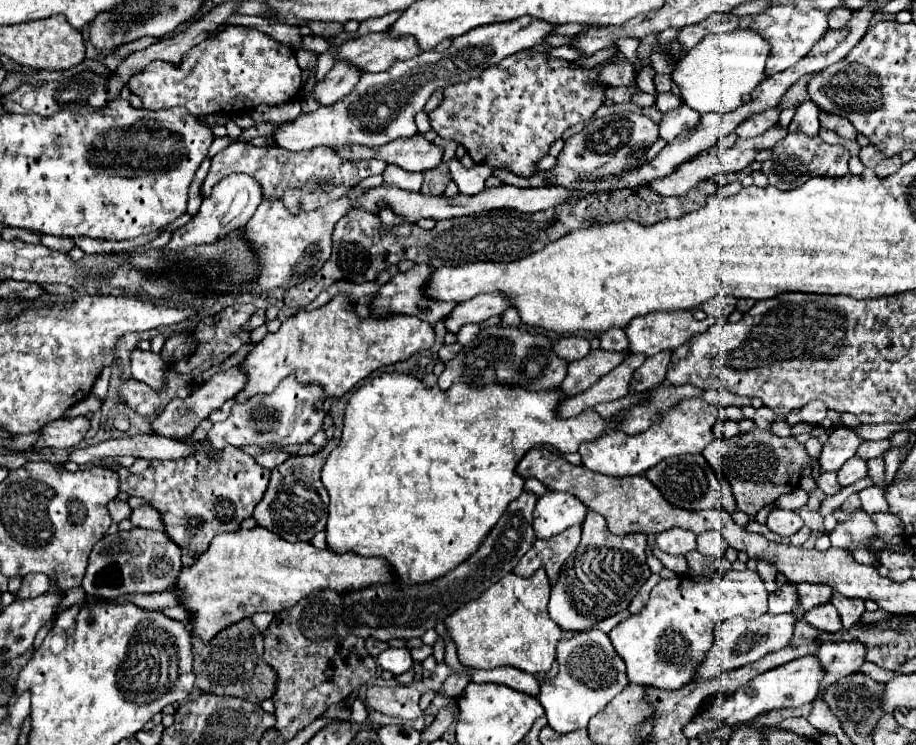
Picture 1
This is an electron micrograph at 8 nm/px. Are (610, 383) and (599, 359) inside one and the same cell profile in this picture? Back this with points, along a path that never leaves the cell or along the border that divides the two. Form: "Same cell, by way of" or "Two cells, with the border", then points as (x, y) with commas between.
Two cells, with the border (568, 397), (581, 394), (581, 392), (596, 384), (605, 374), (610, 374), (611, 370), (614, 370), (621, 362), (625, 361), (627, 352)

